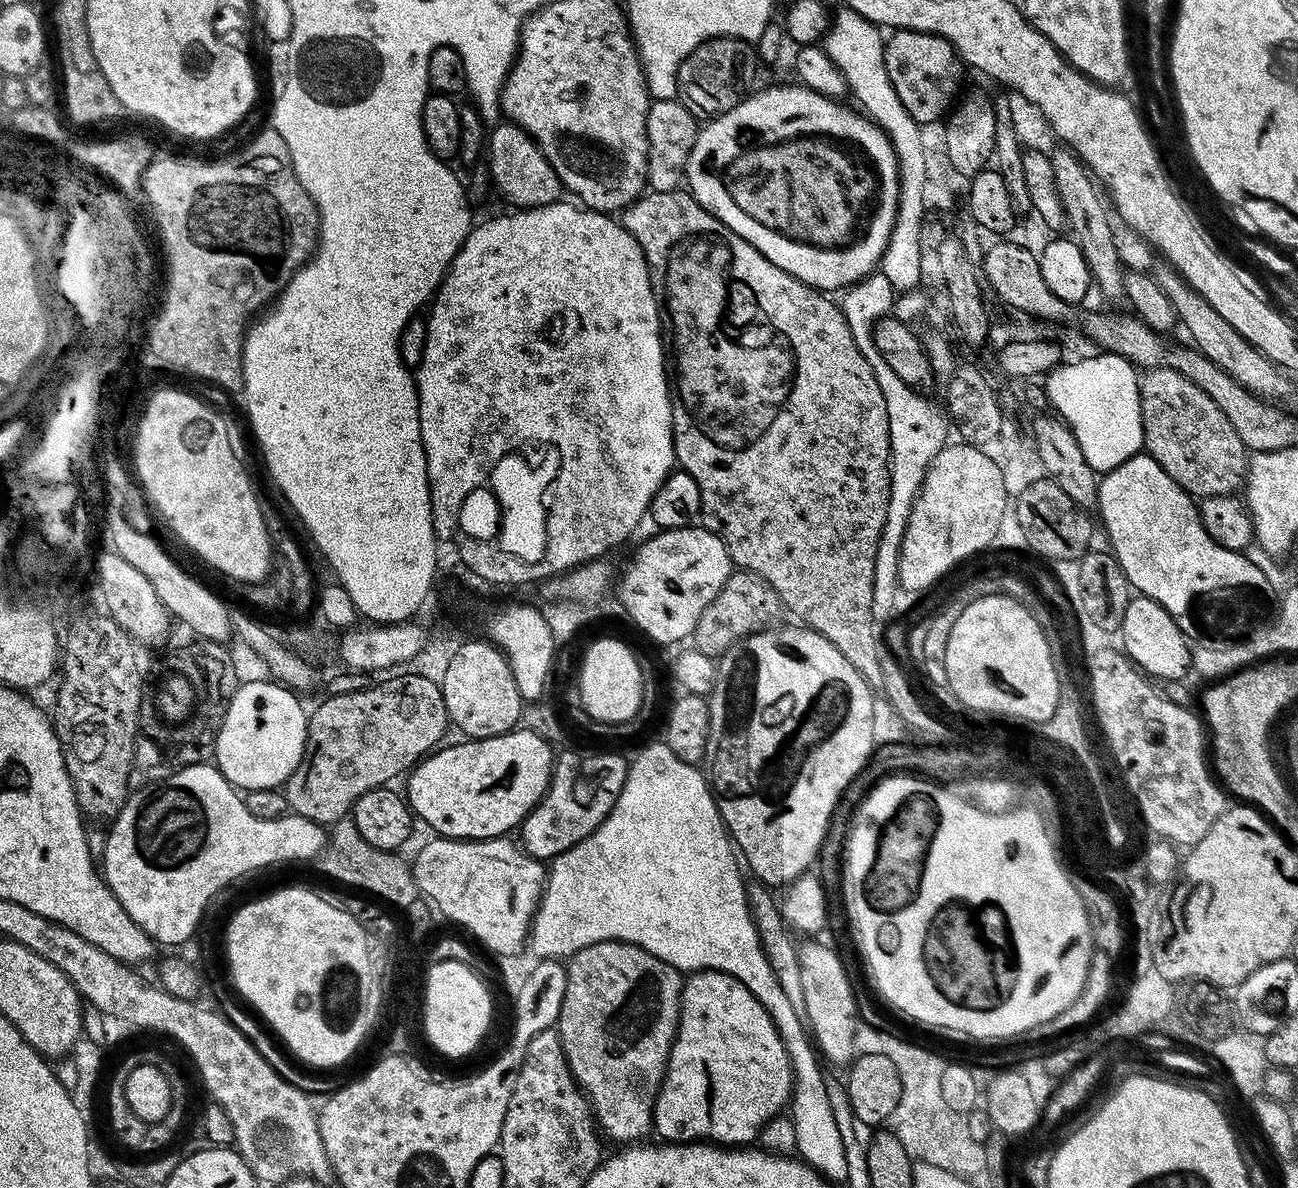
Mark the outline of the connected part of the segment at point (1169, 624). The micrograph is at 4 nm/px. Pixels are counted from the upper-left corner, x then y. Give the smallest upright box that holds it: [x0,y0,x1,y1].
[1118,594,1192,681]

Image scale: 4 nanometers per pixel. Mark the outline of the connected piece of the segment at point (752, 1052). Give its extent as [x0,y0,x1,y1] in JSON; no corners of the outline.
[652,972,792,1146]

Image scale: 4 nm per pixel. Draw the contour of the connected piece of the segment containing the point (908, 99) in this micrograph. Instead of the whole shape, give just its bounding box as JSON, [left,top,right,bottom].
[884,28,966,126]

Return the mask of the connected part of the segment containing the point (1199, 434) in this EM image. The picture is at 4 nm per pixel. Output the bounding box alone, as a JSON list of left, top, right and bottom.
[1140,368,1249,498]

